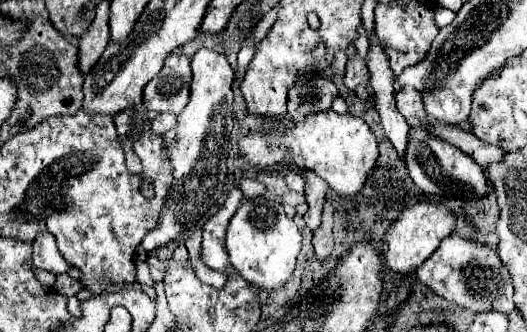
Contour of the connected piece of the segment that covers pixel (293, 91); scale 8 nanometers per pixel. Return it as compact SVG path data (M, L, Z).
M303 74L295 80L287 94L287 112L293 122L305 120L311 112L325 112L331 110L333 100L339 96L335 82L323 74Z

